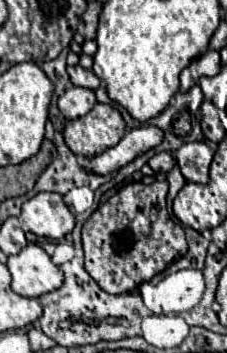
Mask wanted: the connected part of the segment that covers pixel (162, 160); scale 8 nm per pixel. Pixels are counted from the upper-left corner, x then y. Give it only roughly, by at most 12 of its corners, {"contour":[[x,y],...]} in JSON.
{"contour":[[160,152],[148,160],[154,174],[166,174],[174,164],[170,152]]}

